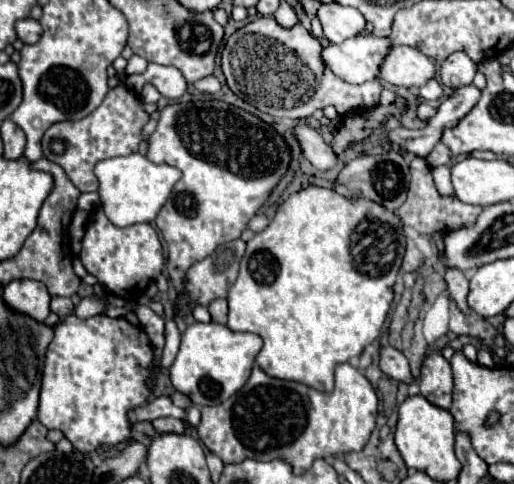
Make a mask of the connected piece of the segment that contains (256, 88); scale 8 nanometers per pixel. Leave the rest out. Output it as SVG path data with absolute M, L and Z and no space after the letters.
M264 16L248 22L228 38L222 50L222 70L236 96L274 118L302 120L326 106L334 106L338 114L348 114L358 108L374 108L380 100L380 92L384 90L380 80L364 82L360 86L340 80L324 66L320 56L322 50L322 42L302 24L292 30L284 30L272 16Z

